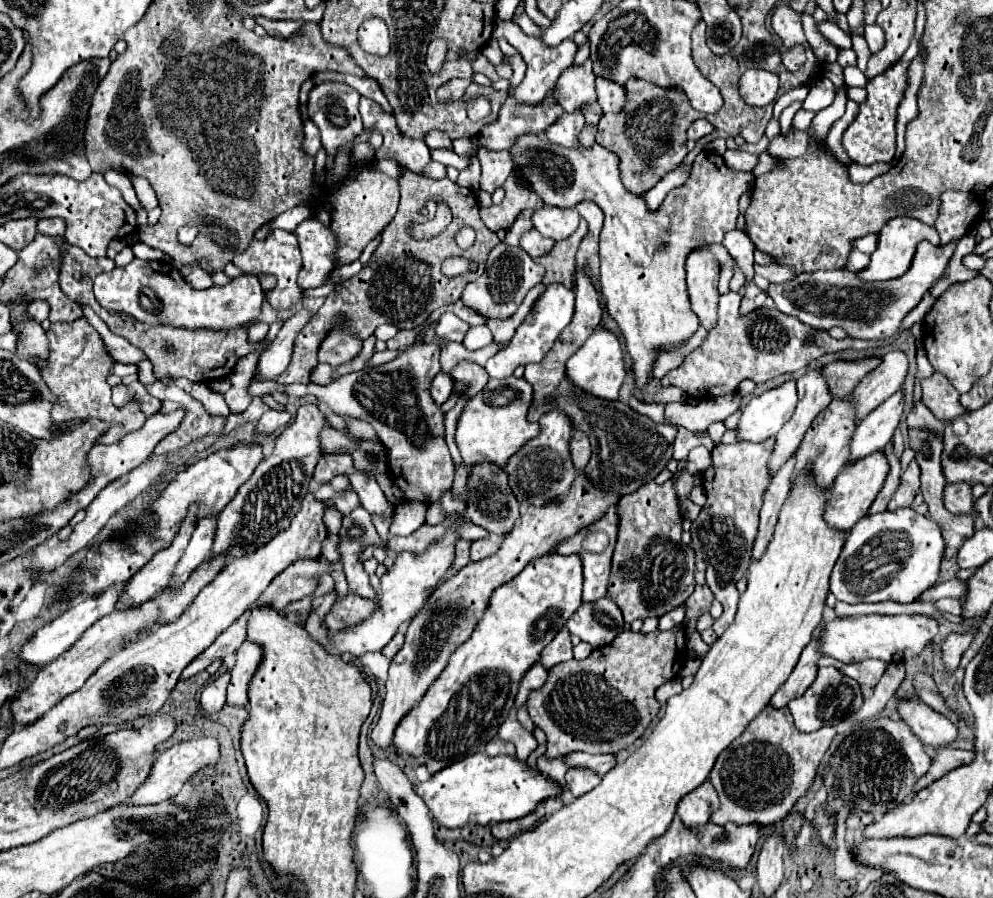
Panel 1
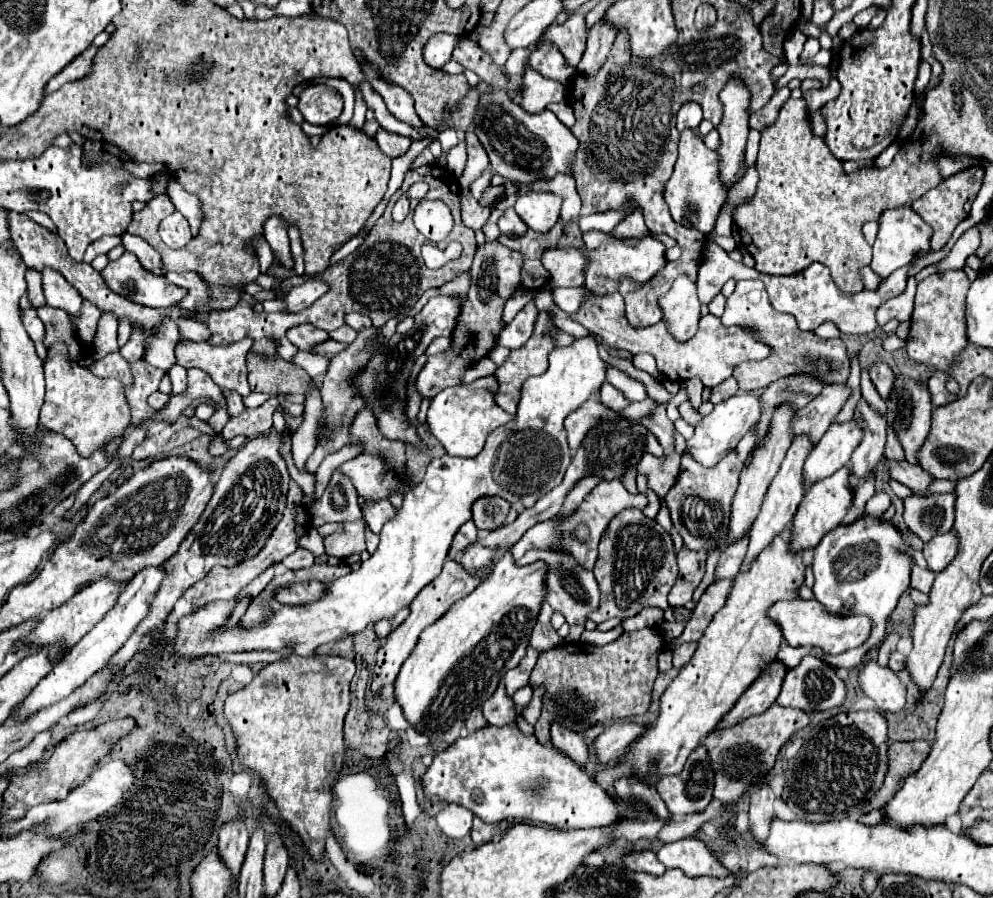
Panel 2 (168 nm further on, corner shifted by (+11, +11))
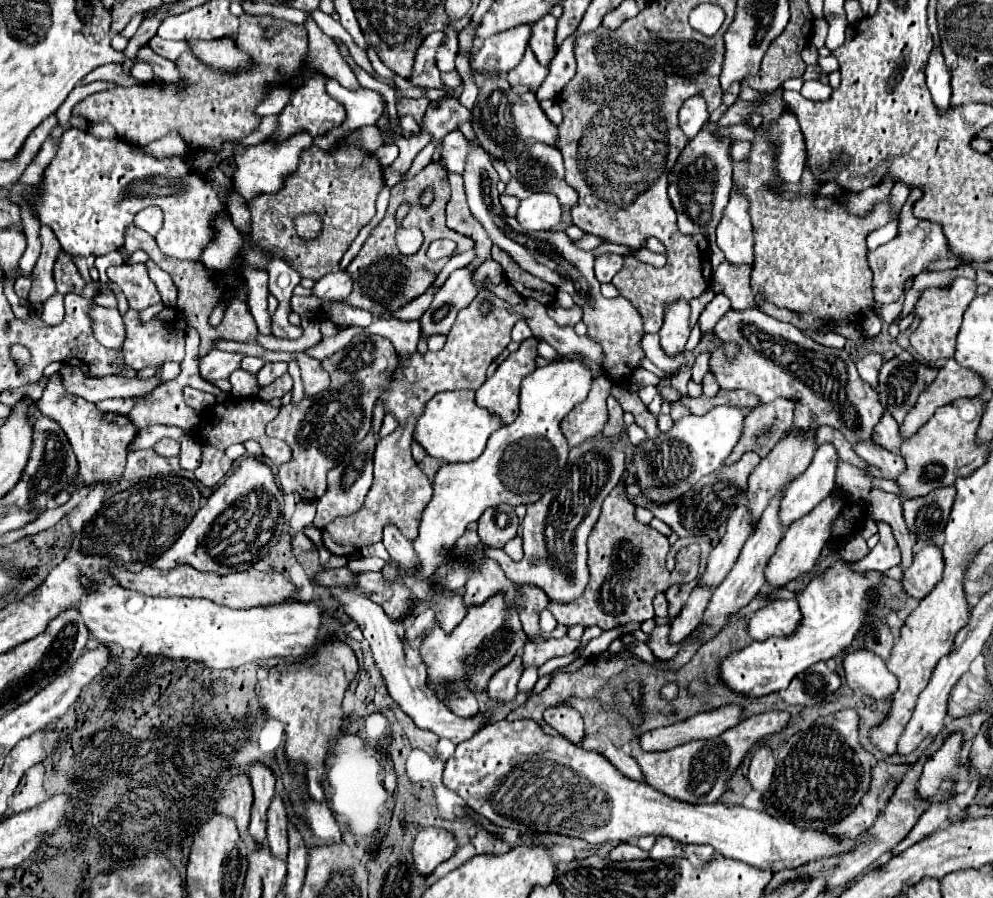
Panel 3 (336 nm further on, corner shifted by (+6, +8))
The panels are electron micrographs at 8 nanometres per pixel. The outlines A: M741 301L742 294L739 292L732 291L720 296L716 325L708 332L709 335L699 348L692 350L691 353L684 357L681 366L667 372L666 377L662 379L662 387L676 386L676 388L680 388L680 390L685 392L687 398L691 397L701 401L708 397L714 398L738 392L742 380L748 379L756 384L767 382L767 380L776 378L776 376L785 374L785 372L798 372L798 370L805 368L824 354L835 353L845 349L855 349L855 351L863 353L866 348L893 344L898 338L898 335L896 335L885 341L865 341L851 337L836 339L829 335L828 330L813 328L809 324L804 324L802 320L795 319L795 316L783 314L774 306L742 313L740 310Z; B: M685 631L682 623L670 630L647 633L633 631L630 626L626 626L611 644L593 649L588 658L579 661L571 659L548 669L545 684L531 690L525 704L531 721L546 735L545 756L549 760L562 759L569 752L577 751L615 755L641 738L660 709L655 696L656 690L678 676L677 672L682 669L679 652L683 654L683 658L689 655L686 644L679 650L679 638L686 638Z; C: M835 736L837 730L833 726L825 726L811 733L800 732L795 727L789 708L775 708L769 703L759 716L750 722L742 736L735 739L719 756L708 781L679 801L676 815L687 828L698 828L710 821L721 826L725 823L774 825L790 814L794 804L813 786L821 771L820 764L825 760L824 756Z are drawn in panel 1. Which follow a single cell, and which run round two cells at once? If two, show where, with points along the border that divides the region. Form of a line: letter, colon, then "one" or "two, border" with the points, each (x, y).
A: one
B: one
C: two, border (708, 781), (714, 787), (719, 801), (718, 807), (710, 815), (710, 820)

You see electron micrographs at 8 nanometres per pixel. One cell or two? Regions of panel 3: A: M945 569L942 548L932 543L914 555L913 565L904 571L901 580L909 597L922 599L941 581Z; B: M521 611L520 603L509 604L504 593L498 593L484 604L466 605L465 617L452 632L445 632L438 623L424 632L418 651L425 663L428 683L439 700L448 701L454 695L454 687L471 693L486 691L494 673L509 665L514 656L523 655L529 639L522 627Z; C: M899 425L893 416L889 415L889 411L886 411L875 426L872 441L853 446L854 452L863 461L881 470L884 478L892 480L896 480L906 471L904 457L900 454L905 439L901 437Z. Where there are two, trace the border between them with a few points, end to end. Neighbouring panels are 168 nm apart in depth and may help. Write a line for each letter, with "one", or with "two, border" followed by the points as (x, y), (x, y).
A: one
B: one
C: two, border (871, 441), (875, 441), (882, 447), (899, 453)

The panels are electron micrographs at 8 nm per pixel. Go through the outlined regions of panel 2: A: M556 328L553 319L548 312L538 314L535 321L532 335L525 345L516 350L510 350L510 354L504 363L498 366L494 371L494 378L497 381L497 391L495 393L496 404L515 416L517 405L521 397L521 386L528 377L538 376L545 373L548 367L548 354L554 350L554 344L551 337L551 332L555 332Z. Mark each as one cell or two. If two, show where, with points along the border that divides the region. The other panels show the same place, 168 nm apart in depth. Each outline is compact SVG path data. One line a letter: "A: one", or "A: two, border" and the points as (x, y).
A: one

